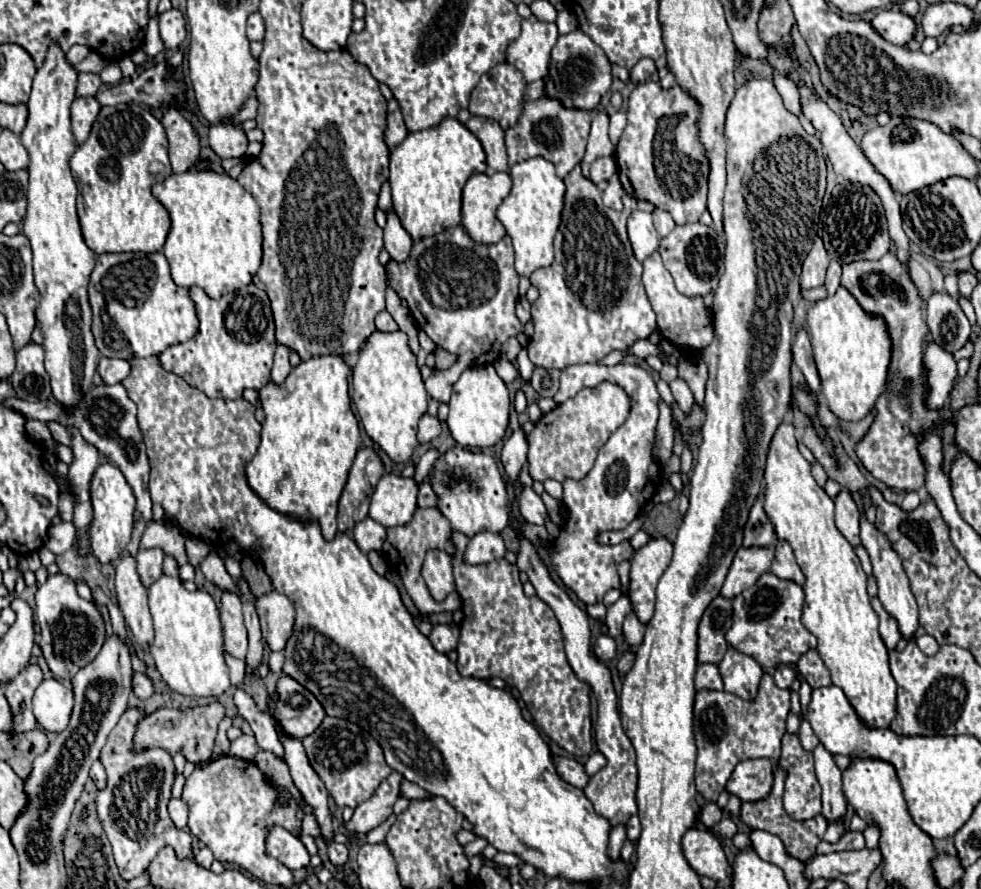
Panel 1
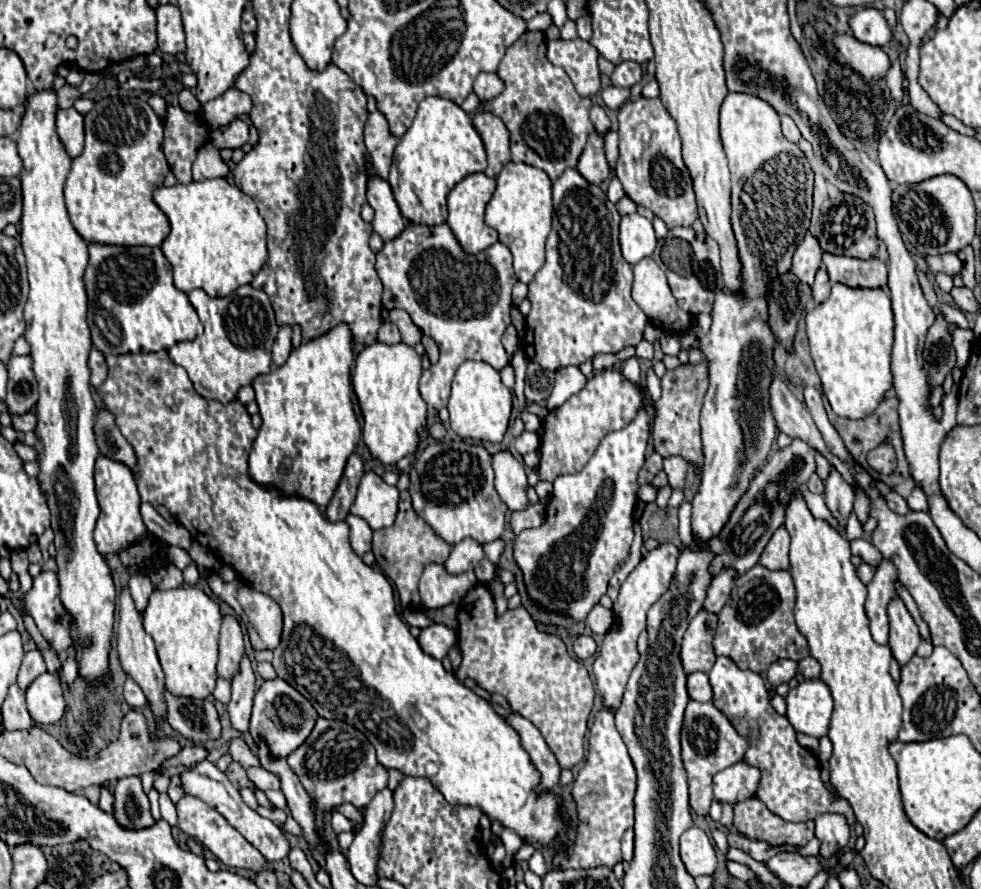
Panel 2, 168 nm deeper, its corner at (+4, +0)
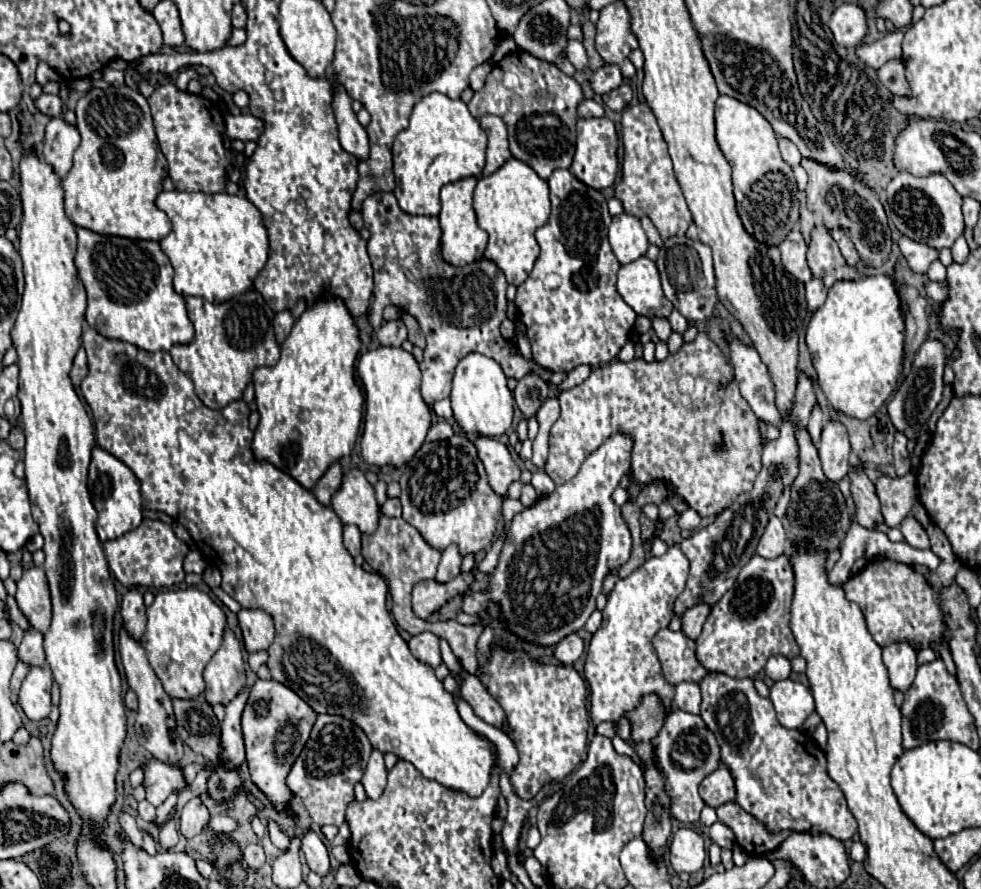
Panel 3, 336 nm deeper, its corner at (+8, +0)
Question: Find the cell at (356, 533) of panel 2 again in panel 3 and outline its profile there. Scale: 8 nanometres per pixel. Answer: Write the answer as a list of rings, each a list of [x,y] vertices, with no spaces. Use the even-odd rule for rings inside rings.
[[[347,524],[343,528],[343,544],[351,556],[357,556],[361,552],[361,532],[353,524]]]

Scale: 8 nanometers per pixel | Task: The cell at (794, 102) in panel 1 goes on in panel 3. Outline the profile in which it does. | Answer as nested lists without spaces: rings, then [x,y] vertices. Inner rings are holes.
[[[779,138],[779,150],[781,150],[781,156],[783,156],[791,166],[795,166],[795,164],[801,162],[799,148],[797,148],[791,140],[787,140],[787,138]]]

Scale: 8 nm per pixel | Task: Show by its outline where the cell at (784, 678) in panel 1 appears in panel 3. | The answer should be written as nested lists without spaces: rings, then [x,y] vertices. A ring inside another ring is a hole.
[[[771,656],[765,664],[765,674],[771,680],[785,680],[791,674],[791,662],[785,656]]]

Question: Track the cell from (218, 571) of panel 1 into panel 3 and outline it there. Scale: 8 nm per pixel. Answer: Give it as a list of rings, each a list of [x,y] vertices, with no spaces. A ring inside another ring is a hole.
[[[243,608],[237,612],[237,618],[239,618],[239,626],[243,630],[245,650],[249,654],[267,650],[271,646],[273,636],[275,636],[275,626],[273,626],[273,618],[265,610]]]

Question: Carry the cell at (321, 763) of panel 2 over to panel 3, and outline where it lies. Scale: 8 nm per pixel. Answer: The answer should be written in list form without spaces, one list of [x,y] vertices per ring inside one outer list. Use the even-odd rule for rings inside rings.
[[[317,716],[305,748],[285,778],[289,790],[303,800],[315,824],[343,824],[347,804],[355,800],[355,784],[363,778],[371,750],[373,748],[359,726],[343,720],[343,716]]]

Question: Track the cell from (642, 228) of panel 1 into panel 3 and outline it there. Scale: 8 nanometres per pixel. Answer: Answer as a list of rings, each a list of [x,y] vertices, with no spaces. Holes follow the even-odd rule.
[[[631,214],[613,216],[611,228],[609,228],[609,242],[621,264],[629,264],[641,258],[649,246],[647,234],[641,228],[639,218]]]

